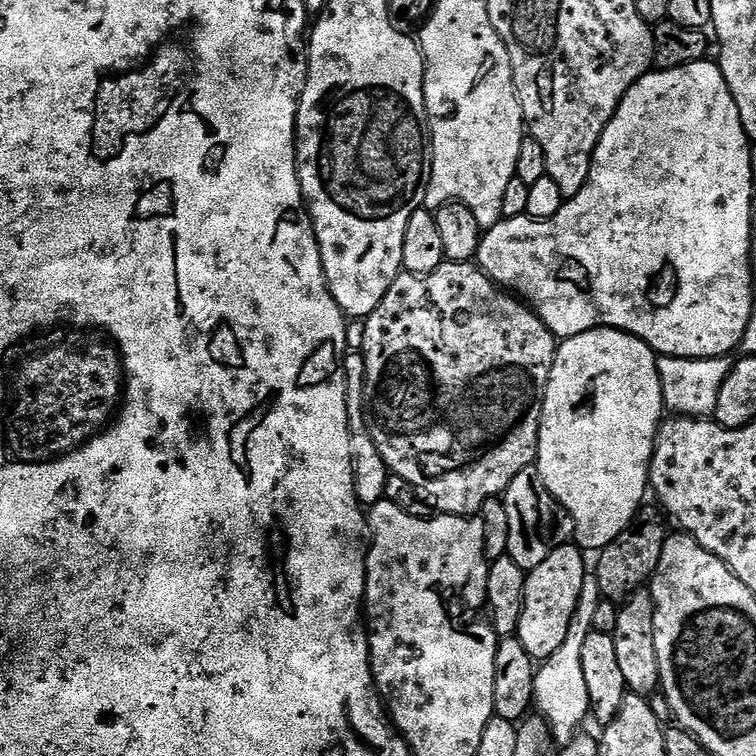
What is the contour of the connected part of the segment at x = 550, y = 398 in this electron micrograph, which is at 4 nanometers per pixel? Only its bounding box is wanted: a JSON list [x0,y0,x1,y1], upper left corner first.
[534,328,665,554]

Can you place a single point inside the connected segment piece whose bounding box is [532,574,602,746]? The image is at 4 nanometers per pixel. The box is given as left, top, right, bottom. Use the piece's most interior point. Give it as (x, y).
(559, 696)

